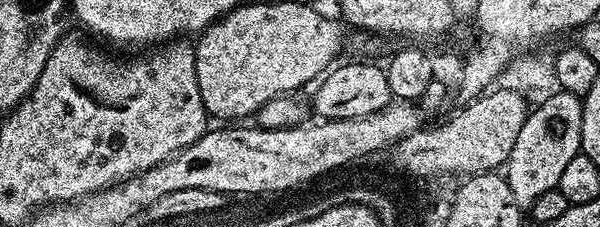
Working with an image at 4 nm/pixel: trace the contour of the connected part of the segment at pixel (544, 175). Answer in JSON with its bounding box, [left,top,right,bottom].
[504,90,583,210]

